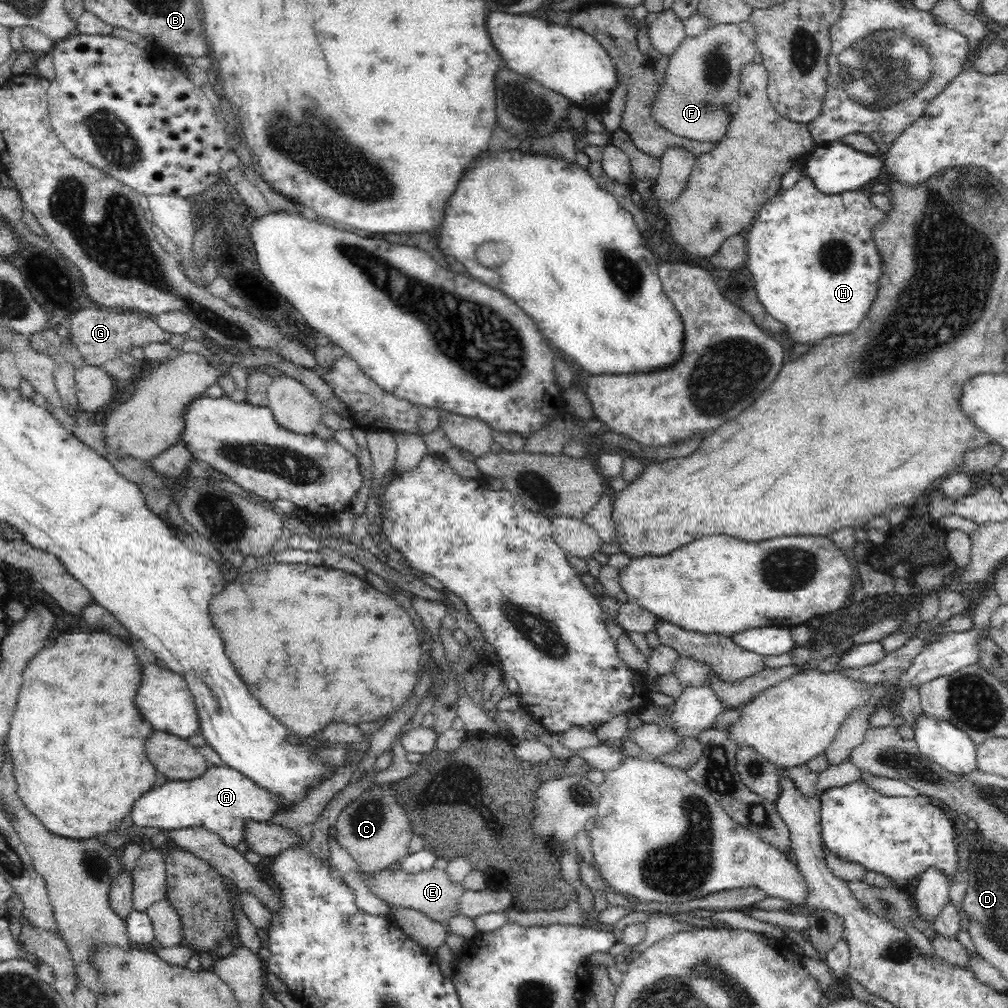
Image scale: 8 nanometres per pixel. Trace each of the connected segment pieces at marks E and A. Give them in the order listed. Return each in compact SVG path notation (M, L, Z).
M430 868L418 874L408 874L406 871L384 869L379 873L366 875L361 873L361 879L367 889L374 895L393 906L400 906L407 909L416 909L427 914L430 919L447 924L450 918L459 914L457 898L465 891L460 882L454 884L441 869Z
M210 765L200 778L184 780L167 780L163 785L152 788L145 792L134 802L130 822L136 826L155 826L163 831L180 830L190 827L204 827L216 834L229 847L235 847L238 843L244 842L246 838L246 822L271 822L276 810L279 810L280 798L278 793L270 793L268 789L260 787L256 781L247 778L239 772L226 765Z

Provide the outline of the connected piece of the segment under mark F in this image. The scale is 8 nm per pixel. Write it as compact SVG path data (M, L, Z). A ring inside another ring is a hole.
M747 21L742 23L718 24L701 36L686 38L681 46L669 56L667 78L661 90L652 100L652 118L664 125L668 131L698 141L721 141L729 128L730 111L728 106L735 106L738 98L741 68L744 63L752 63L758 52L755 46L756 31Z

